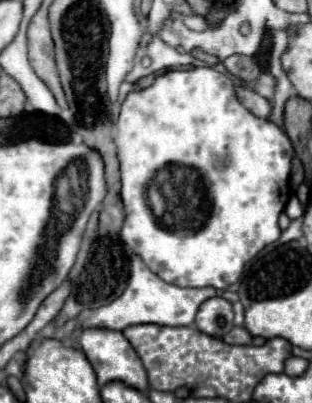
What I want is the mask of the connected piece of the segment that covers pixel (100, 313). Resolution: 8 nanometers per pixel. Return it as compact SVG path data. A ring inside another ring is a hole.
M133 257L129 285L123 291L123 295L117 297L115 301L111 301L109 305L95 309L87 319L83 319L81 329L97 327L97 329L123 331L125 327L139 325L139 323L155 323L155 325L171 325L171 327L191 325L195 319L195 311L199 311L199 305L205 299L215 297L215 295L217 295L217 289L213 289L213 287L195 289L195 287L177 287L171 283L165 283L143 263L141 257Z

